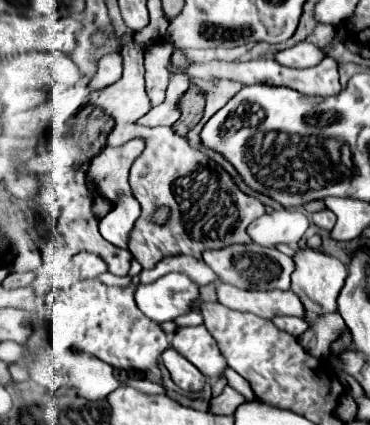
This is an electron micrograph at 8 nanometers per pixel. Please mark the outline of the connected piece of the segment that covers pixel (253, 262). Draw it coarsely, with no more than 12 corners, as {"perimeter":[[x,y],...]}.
{"perimeter":[[259,244],[203,252],[223,282],[289,290],[293,260]]}

